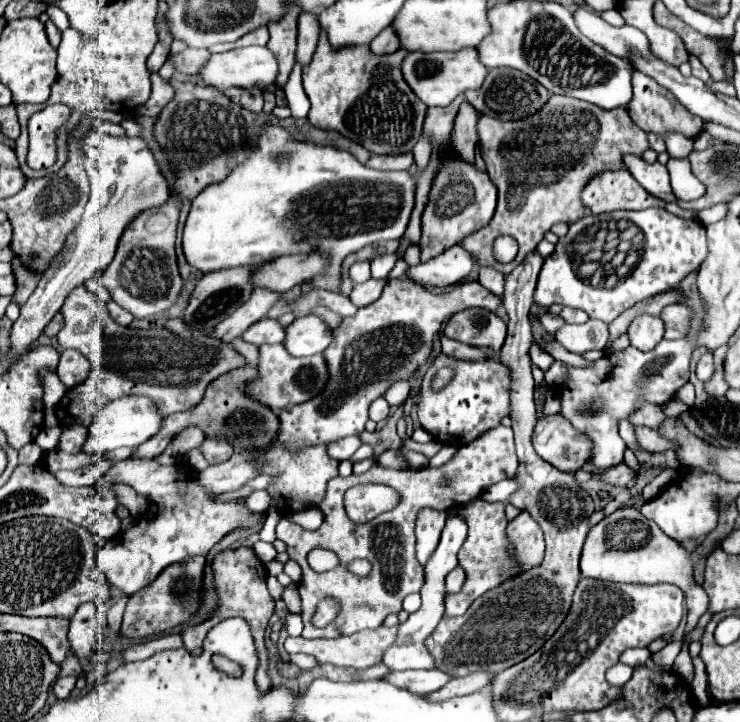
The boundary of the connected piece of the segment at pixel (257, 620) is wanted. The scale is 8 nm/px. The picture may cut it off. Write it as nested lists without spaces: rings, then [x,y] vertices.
[[[238,547],[238,549],[230,549],[230,551],[222,551],[214,557],[212,561],[212,573],[214,573],[214,591],[220,599],[218,609],[212,613],[210,619],[202,621],[200,625],[194,627],[186,627],[182,631],[182,641],[184,647],[188,651],[202,647],[202,641],[206,637],[206,633],[218,623],[218,619],[226,619],[226,617],[234,617],[240,615],[242,619],[248,621],[254,641],[256,641],[256,649],[258,649],[258,657],[260,657],[260,665],[256,671],[256,683],[260,685],[260,689],[268,689],[270,687],[270,675],[268,675],[268,649],[264,645],[264,631],[268,627],[268,621],[274,613],[274,601],[266,589],[266,565],[256,557],[252,547]]]

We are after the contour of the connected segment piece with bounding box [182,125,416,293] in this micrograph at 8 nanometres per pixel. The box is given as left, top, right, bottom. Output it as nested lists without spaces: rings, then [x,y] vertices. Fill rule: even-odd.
[[[268,125],[262,129],[258,147],[250,153],[250,157],[240,167],[236,167],[222,183],[208,185],[200,193],[200,197],[192,201],[182,235],[182,251],[188,265],[196,267],[202,273],[224,267],[260,265],[280,255],[308,253],[308,249],[322,251],[328,255],[328,269],[324,269],[324,273],[318,273],[308,283],[314,289],[318,287],[340,293],[342,261],[346,259],[346,255],[362,249],[364,245],[386,239],[400,239],[404,235],[410,211],[414,207],[414,191],[414,177],[408,171],[368,169],[366,165],[358,163],[356,157],[348,151],[306,145],[294,141],[286,129]],[[284,153],[288,153],[288,157],[278,159],[278,155]]]

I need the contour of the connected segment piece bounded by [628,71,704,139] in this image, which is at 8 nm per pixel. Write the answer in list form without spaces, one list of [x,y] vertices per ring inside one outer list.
[[[638,71],[632,77],[632,85],[634,85],[634,99],[630,101],[628,109],[630,109],[632,121],[640,129],[644,129],[646,133],[656,133],[660,137],[664,137],[668,133],[682,133],[688,139],[696,139],[702,133],[704,121],[700,117],[696,117],[694,113],[688,113],[688,109],[684,109],[684,105],[680,105],[680,101],[676,101],[676,97],[668,89],[658,85],[654,79],[650,79],[648,75]]]

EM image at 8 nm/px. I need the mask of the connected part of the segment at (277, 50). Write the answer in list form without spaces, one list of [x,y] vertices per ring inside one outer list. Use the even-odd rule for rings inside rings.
[[[292,11],[288,13],[282,21],[272,23],[268,27],[270,31],[270,41],[268,41],[268,49],[276,55],[276,59],[280,61],[280,75],[276,75],[276,85],[284,87],[288,81],[288,75],[294,67],[294,53],[296,53],[296,17],[298,13]]]

